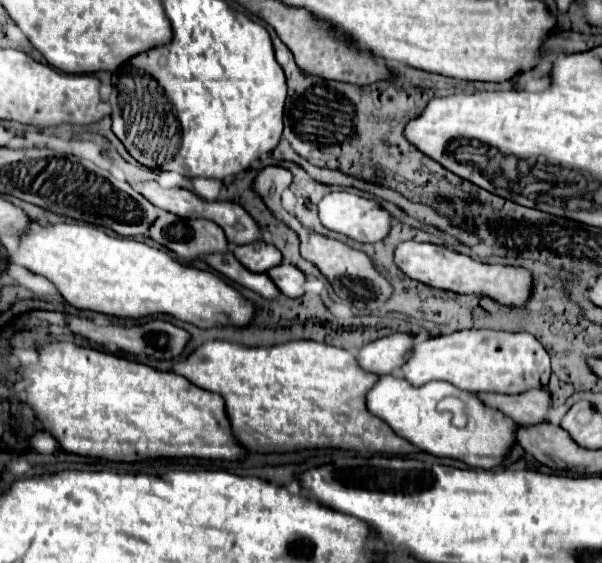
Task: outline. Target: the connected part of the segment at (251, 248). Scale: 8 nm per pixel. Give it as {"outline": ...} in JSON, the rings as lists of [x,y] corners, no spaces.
{"outline":[[[265,240],[235,246],[233,254],[251,272],[267,272],[269,268],[281,264],[281,252],[273,244],[267,244]]]}

